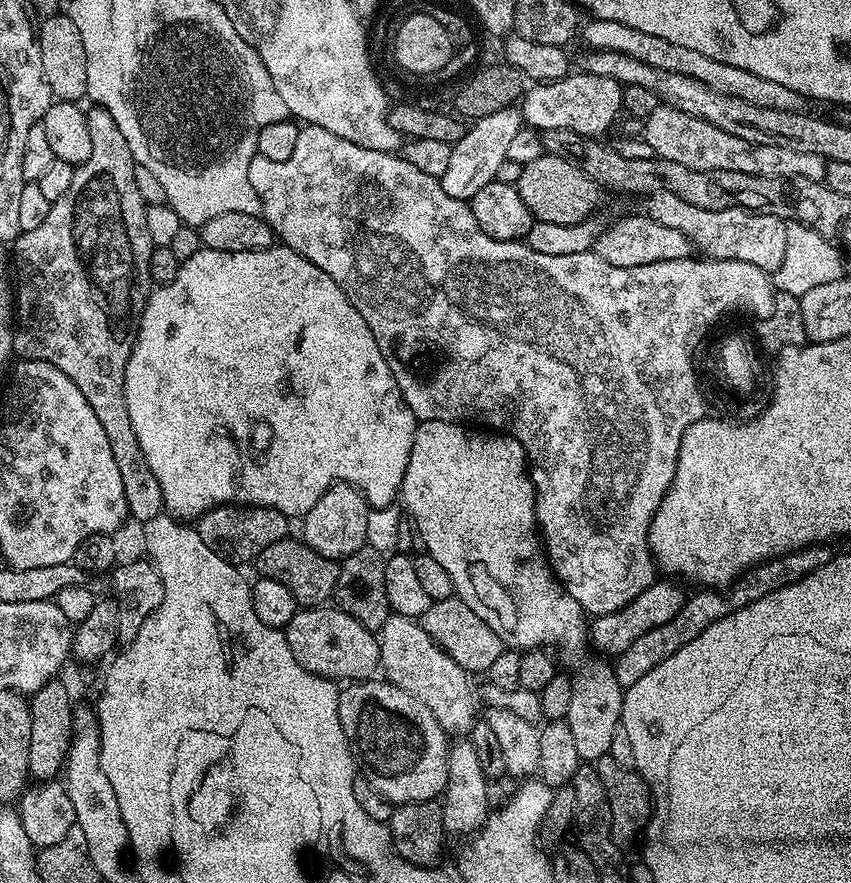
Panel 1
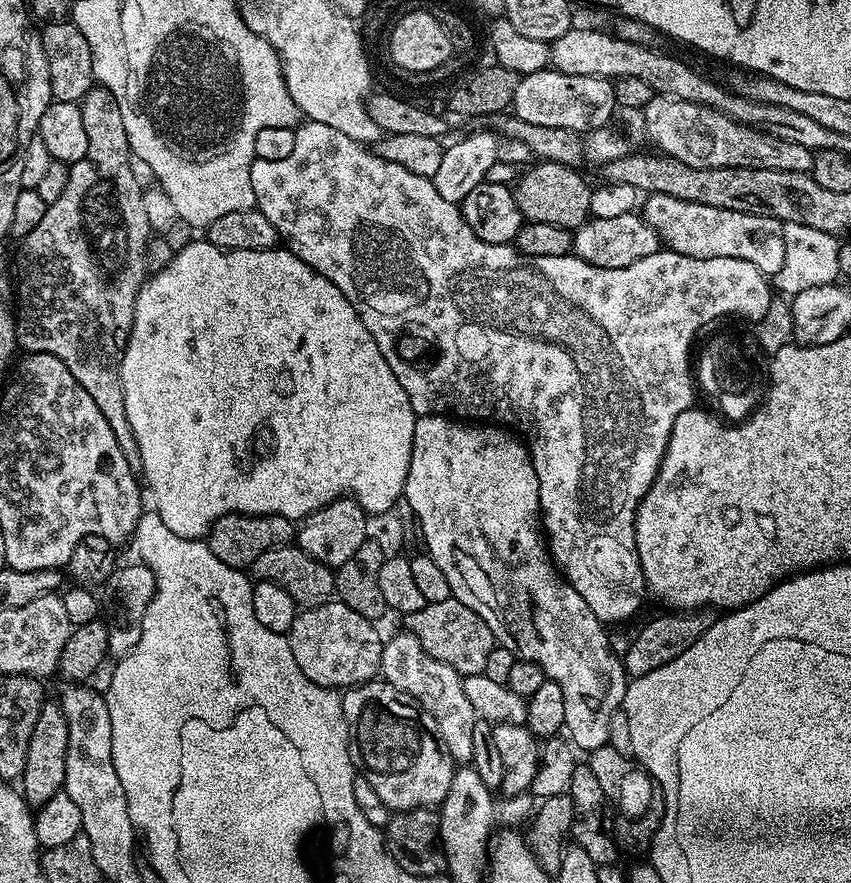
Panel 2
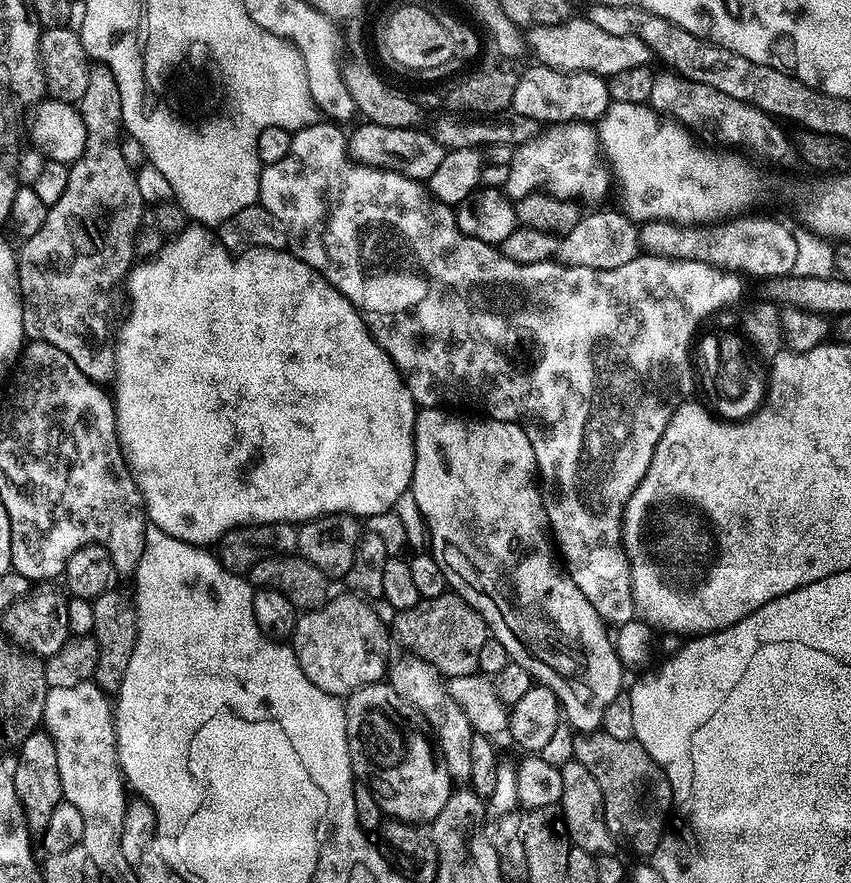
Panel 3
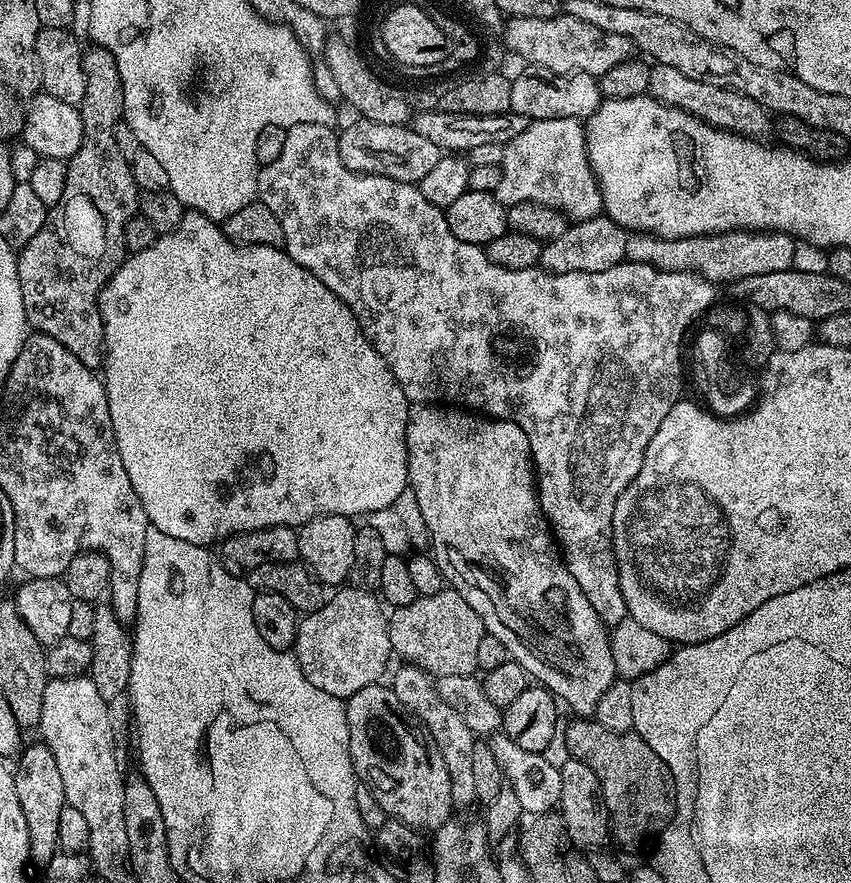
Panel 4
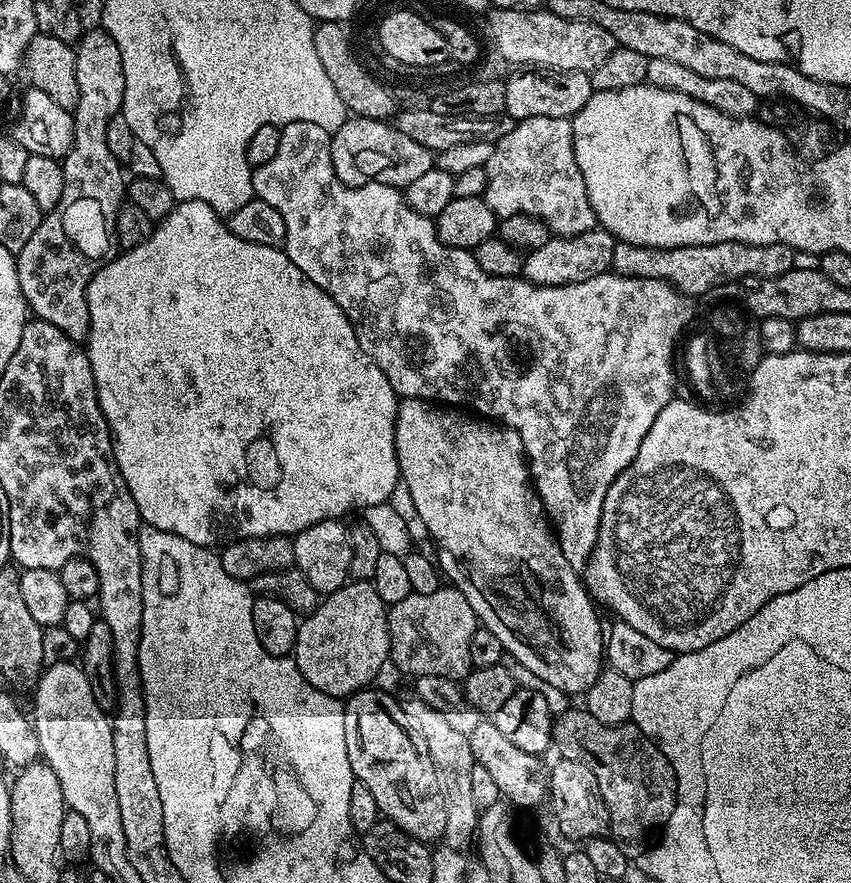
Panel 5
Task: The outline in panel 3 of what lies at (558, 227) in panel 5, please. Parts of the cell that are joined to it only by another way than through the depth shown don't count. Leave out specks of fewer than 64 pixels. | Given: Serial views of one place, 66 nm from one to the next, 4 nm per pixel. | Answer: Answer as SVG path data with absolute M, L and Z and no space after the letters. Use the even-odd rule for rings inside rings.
M573 122L558 124L541 131L539 136L513 151L508 166L508 181L503 191L513 201L521 200L526 194L537 190L551 192L563 200L600 200L608 192L610 168L600 146L599 131L591 123Z

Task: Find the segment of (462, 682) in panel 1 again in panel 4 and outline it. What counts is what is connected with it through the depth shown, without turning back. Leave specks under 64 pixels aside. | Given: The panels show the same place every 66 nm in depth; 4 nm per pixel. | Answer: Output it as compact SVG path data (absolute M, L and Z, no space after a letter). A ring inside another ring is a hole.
M405 663L400 667L404 668L398 669L390 681L390 687L398 698L400 708L404 710L409 708L413 712L409 713L423 725L432 743L436 745L438 754L442 754L446 774L450 774L452 779L453 801L460 802L460 800L468 799L471 801L476 795L472 751L478 743L477 737L470 730L470 726L466 726L466 722L462 722L458 710L454 710L452 706L446 706L446 702L442 702L442 698L436 693L433 677L429 673L423 672L415 664Z

